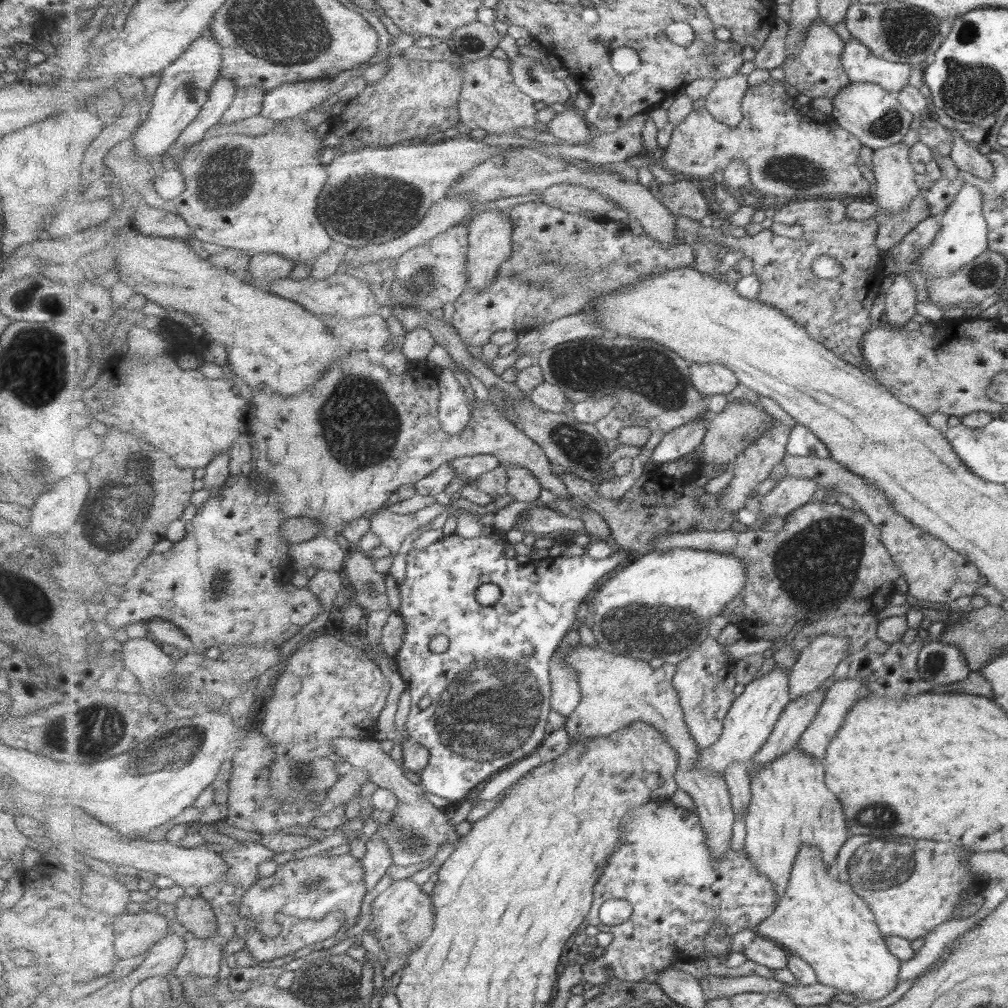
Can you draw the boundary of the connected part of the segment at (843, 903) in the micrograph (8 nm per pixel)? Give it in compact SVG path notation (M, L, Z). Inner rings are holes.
M801 845L799 854L797 855L796 863L793 865L792 875L789 881L788 889L785 891L785 894L780 898L778 905L776 906L775 912L769 916L769 918L763 921L760 926L758 926L756 935L771 939L772 941L779 941L783 946L787 947L790 951L795 952L803 960L806 960L818 974L819 983L829 985L830 987L835 987L840 992L845 994L853 993L853 998L864 998L868 1002L873 1000L879 1000L883 998L886 994L889 994L891 990L895 988L897 983L897 973L899 972L900 960L895 958L883 941L883 936L880 934L879 927L876 925L875 916L872 914L869 906L867 906L864 900L853 890L853 883L841 882L837 879L835 872L826 867L824 863L824 858L822 857L821 849L818 849L817 846L813 845Z

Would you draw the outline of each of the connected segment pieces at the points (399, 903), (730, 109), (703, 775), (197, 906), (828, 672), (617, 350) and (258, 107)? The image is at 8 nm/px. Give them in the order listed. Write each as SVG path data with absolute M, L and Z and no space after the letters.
M411 879L393 880L371 904L375 936L388 956L383 975L388 980L395 972L406 970L411 952L421 946L435 928L436 912L432 895L421 890L421 885Z
M741 73L719 79L705 98L705 107L719 122L737 126L744 120L743 101L749 87L748 76Z
M580 644L568 648L563 660L571 668L575 668L581 690L581 703L565 723L568 735L583 741L599 736L609 737L635 722L648 723L655 727L677 751L680 758L676 770L679 790L694 800L696 812L700 814L702 825L708 834L708 845L714 857L722 859L731 850L736 812L733 811L731 794L724 776L698 767L701 748L685 724L684 710L673 686L677 665L664 663L660 668L653 668L644 659L619 656L599 646Z
M185 895L174 904L176 918L179 918L189 932L199 938L209 938L217 932L218 922L212 904L200 895Z
M823 635L810 642L789 672L791 703L823 686L849 652L850 640L839 635Z
M603 336L593 338L583 338L565 342L554 346L540 353L539 365L542 368L545 381L556 384L568 398L575 404L583 401L601 402L605 397L613 395L618 403L613 412L609 413L594 425L597 430L607 439L615 440L620 437L620 430L630 426L642 426L651 429L649 442L640 447L640 452L633 459L633 468L629 474L616 475L605 482L596 485L597 492L608 500L616 500L622 497L638 480L647 472L651 466L654 448L664 439L664 436L690 422L696 422L704 418L709 411L708 400L693 386L691 369L688 359L683 358L669 347L655 342L653 339L640 339L621 336Z
M258 86L239 88L236 91L235 100L223 115L221 123L233 124L246 118L261 115L266 93Z

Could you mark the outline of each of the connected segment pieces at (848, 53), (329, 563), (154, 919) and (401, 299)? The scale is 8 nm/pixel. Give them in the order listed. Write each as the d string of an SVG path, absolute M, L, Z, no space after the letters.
M853 37L844 45L841 62L852 82L870 82L882 86L893 95L895 95L900 88L908 84L907 77L911 71L911 64L909 63L889 62L873 56L868 47Z
M319 535L311 540L290 545L290 558L300 572L307 566L339 572L345 569L347 557L335 538L330 536Z
M143 911L139 914L121 914L117 926L117 954L129 959L146 955L152 946L175 929L165 916Z
M462 223L437 235L425 245L407 251L397 264L397 278L392 286L394 304L405 303L430 313L439 313L449 302L454 304L469 287L469 246L467 223Z

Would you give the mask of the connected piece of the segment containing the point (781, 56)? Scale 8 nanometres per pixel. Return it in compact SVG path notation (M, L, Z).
M779 17L775 20L775 26L769 33L765 44L755 52L754 64L765 70L773 70L782 62L788 60L786 38L790 31L790 24Z

